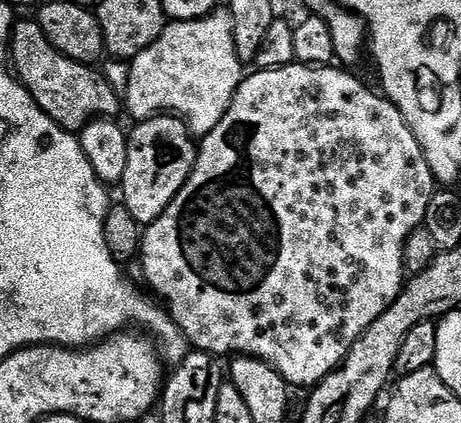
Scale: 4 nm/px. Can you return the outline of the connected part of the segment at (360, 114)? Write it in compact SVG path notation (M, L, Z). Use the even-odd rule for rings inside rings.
M295 62L291 63L288 67L279 67L278 69L270 69L269 71L256 69L253 70L253 75L251 72L247 77L241 79L240 87L234 93L230 109L226 109L222 121L218 121L218 125L214 125L214 129L210 129L210 133L199 140L196 152L196 164L186 181L186 185L182 185L182 189L178 189L174 201L170 201L170 205L162 213L162 217L158 217L154 222L147 224L143 228L140 240L138 264L140 263L141 269L144 270L145 281L152 286L153 292L151 291L151 294L159 300L164 310L171 315L174 322L178 325L178 329L187 337L189 344L195 350L205 351L217 357L225 357L224 355L228 355L227 357L248 355L251 359L260 359L266 365L273 367L293 388L304 387L303 389L311 389L317 383L322 382L330 372L336 370L341 361L350 353L354 341L358 341L358 337L362 337L362 333L366 333L366 329L370 329L370 325L374 325L374 321L378 321L378 317L382 317L384 310L400 296L400 291L404 288L406 282L404 246L410 237L410 233L417 230L423 224L426 217L426 205L430 205L430 197L436 194L438 190L436 178L432 175L432 170L426 161L424 151L418 145L418 141L414 137L412 130L406 125L406 121L399 109L383 94L377 93L375 95L362 80L355 79L348 71L351 70L341 69L336 65L308 67L304 63Z

